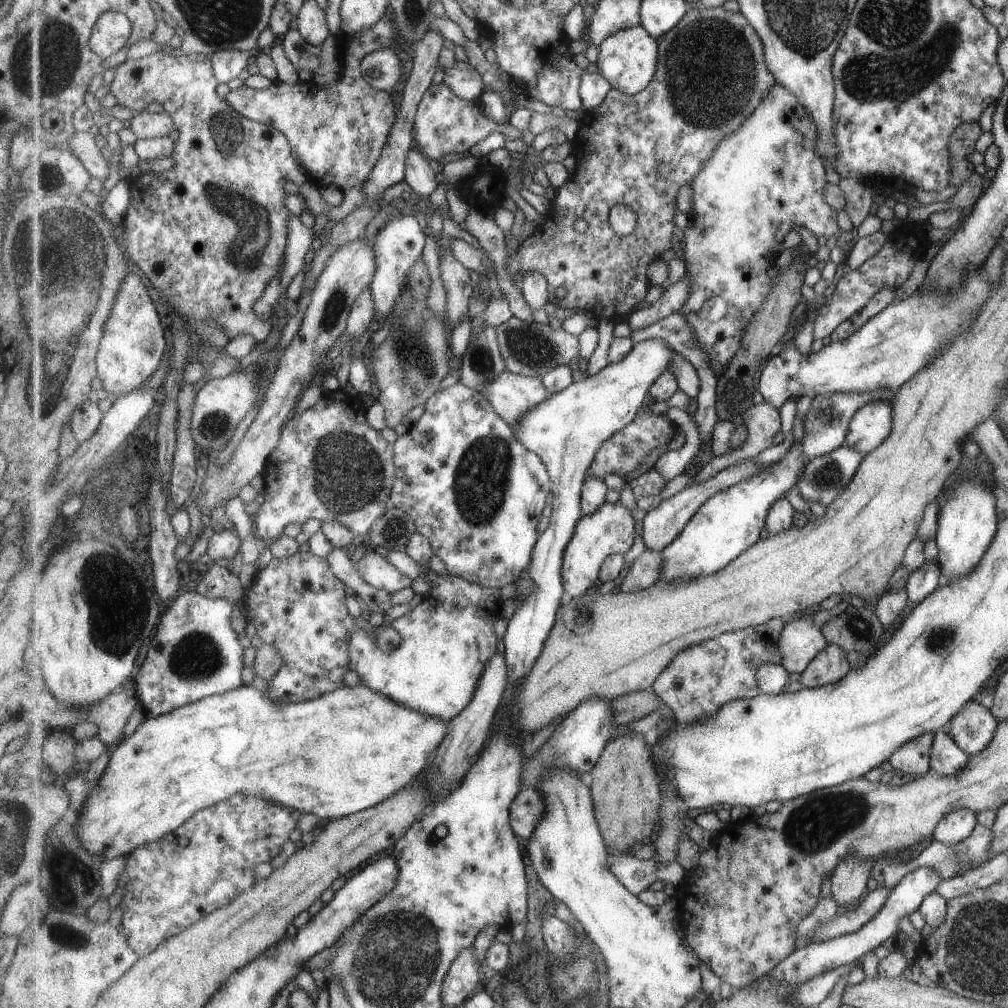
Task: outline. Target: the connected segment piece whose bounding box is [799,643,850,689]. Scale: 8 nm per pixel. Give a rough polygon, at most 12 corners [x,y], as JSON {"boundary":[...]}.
{"boundary":[[829,643],[799,681],[805,689],[835,684],[849,672],[846,654]]}

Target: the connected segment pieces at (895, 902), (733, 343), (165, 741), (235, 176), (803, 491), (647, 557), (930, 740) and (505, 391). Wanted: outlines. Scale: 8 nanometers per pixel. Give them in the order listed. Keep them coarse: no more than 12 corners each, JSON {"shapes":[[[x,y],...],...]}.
{"shapes":[[[909,872],[856,932],[797,949],[769,978],[807,983],[890,943],[939,884]],[[777,83],[693,180],[681,308],[717,375],[795,225],[838,234]],[[365,684],[241,685],[125,736],[76,833],[103,862],[241,790],[330,822],[447,722]],[[209,55],[127,59],[176,165],[129,177],[122,246],[167,311],[262,343],[283,274],[279,129],[217,94]],[[847,448],[813,458],[796,486],[829,506],[864,455]],[[645,549],[634,560],[621,590],[639,592],[661,578],[665,560]],[[933,732],[907,740],[888,760],[893,770],[923,776]],[[510,371],[482,393],[507,424],[553,396],[541,379]]]}

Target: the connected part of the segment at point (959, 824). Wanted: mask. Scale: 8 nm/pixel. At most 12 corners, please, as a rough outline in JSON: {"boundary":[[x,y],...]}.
{"boundary":[[955,808],[935,828],[935,841],[958,844],[977,824],[977,814]]}

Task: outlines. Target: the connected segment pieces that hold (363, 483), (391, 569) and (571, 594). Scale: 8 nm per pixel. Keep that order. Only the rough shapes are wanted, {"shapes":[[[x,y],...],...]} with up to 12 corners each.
{"shapes":[[[324,392],[282,428],[257,539],[389,510],[395,444],[361,394]],[[371,546],[356,566],[368,584],[391,595],[414,581]],[[619,502],[584,515],[567,546],[564,590],[593,590],[640,527]]]}

